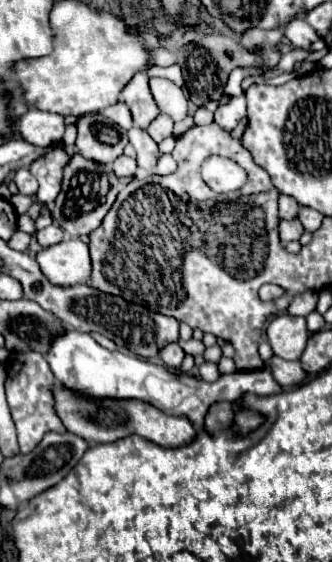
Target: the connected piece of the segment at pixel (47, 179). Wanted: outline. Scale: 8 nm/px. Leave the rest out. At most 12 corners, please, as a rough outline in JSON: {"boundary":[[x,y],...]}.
{"boundary":[[49,149],[29,171],[39,181],[35,199],[53,203],[69,155]]}

